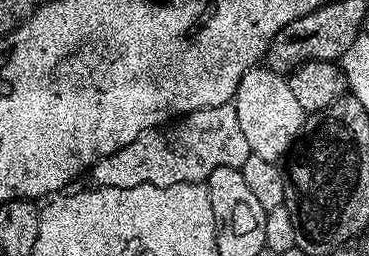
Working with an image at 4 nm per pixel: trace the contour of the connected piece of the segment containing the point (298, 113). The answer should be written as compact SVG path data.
M255 66L247 70L244 78L240 78L240 86L232 103L236 115L240 117L240 126L244 130L244 139L248 142L251 153L275 162L281 161L290 151L307 118L300 101L292 94L289 79L265 66Z

